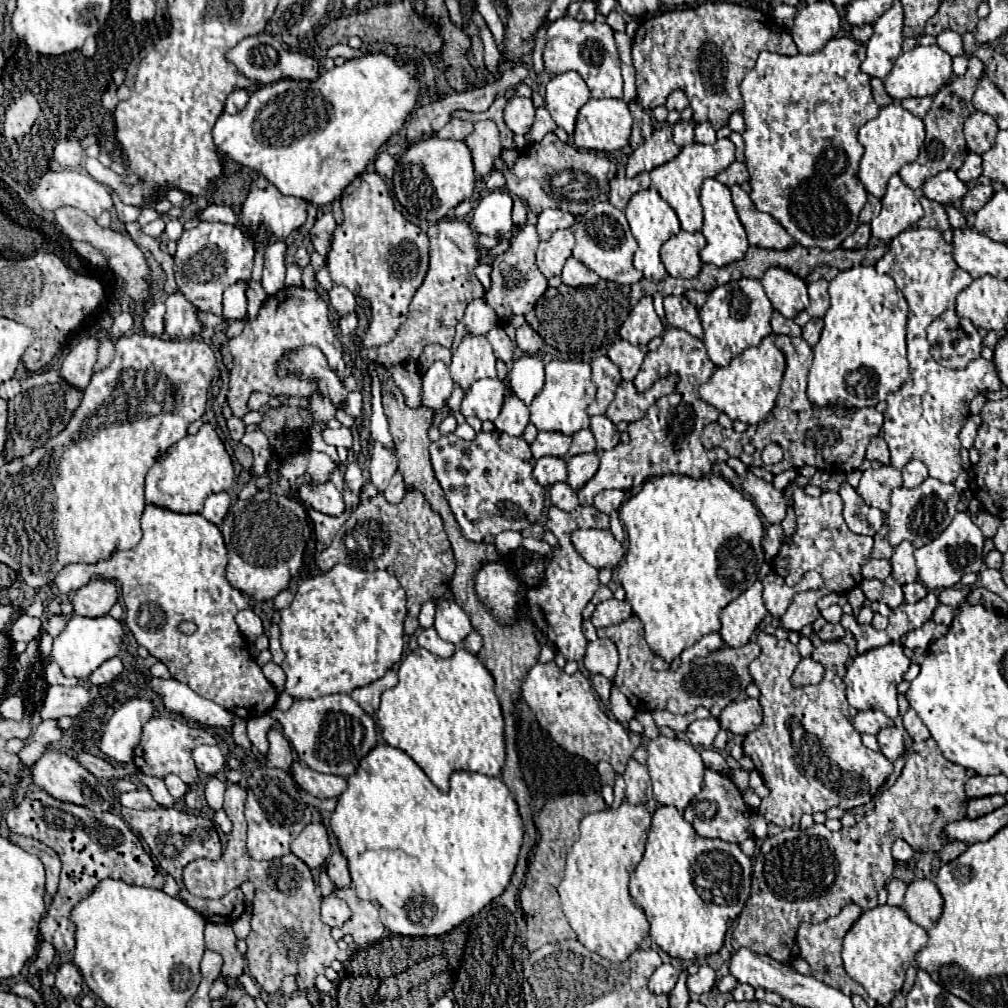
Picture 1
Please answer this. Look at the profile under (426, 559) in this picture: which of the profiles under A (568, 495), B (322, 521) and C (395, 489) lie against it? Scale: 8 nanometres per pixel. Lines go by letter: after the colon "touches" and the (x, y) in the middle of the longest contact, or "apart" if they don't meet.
A: apart
B: touches (337, 530)
C: touches (391, 502)

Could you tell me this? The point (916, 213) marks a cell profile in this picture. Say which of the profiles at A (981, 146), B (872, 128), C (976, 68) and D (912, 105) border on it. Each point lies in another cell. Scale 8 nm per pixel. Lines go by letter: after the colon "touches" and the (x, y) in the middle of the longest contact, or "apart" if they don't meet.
A: apart
B: touches (887, 184)
C: touches (906, 184)
D: apart

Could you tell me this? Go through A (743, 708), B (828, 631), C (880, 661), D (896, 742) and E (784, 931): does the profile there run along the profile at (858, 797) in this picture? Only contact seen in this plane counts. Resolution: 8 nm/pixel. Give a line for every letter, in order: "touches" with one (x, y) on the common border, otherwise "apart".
A: touches (762, 717)
B: touches (829, 640)
C: touches (845, 692)
D: touches (886, 756)
E: touches (790, 826)

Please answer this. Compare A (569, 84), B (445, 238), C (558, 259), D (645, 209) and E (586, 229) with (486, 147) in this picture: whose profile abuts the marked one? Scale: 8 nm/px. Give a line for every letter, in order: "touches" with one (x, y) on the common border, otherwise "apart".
A: apart
B: apart
C: apart
D: apart
E: apart

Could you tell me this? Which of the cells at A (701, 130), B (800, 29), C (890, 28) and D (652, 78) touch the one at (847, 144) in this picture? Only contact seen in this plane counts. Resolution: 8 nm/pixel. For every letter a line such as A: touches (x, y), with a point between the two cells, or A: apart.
A: apart
B: touches (819, 50)
C: touches (862, 62)
D: touches (752, 68)

